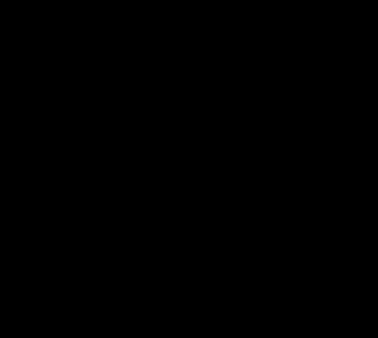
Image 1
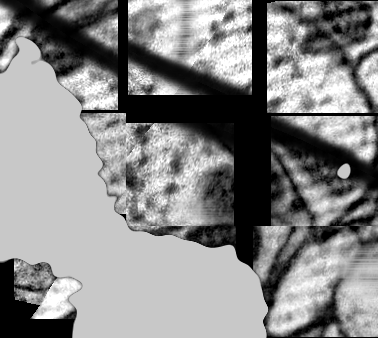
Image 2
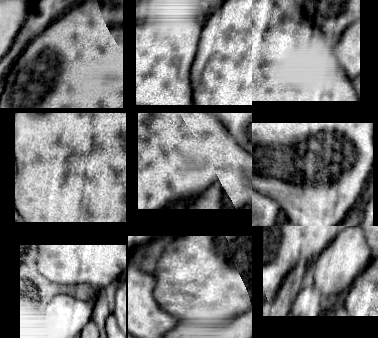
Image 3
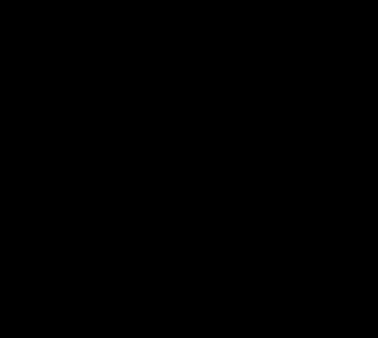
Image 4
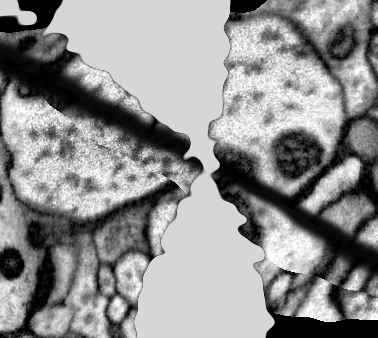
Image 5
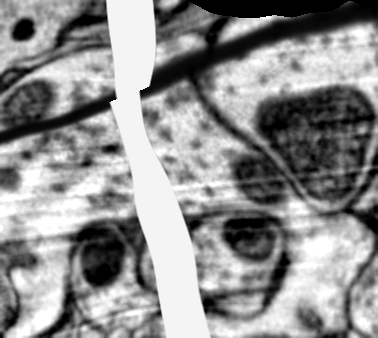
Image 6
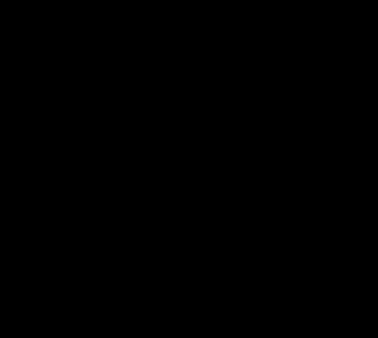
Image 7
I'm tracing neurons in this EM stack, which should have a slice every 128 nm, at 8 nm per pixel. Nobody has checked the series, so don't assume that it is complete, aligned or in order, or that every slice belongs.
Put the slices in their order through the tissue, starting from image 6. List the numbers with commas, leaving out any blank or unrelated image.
6, 2, 3, 5

